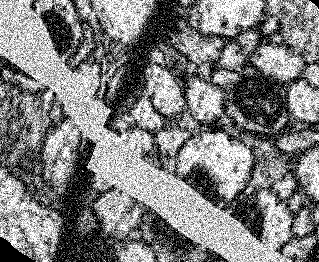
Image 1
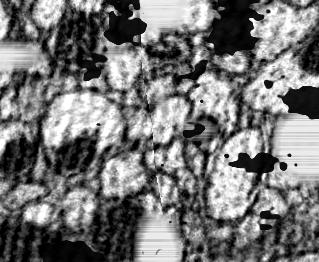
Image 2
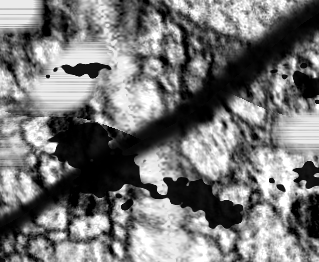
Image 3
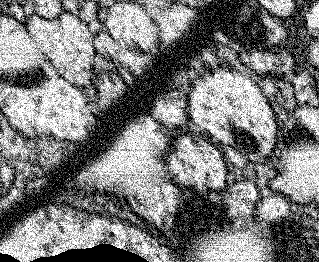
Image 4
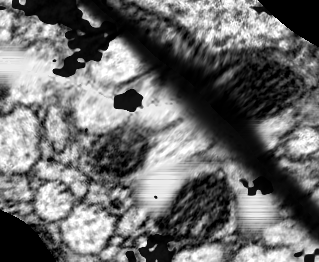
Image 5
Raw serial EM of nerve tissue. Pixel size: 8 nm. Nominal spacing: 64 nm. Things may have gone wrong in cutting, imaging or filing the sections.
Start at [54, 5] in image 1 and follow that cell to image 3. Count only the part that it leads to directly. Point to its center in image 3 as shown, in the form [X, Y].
[298, 92]

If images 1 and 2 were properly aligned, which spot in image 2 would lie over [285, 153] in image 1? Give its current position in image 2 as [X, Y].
[30, 73]

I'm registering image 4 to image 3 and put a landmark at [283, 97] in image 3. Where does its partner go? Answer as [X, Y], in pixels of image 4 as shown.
[6, 168]

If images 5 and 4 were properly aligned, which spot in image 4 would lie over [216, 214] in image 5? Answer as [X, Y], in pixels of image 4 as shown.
[258, 28]

